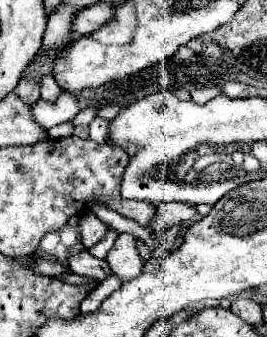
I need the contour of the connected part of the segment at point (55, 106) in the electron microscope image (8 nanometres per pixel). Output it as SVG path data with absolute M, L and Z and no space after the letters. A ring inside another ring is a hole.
M61 93L57 97L57 101L43 101L39 99L35 105L33 105L33 117L37 119L37 123L41 127L55 127L59 123L65 123L65 121L71 121L77 113L81 111L79 107L79 99L71 93Z

